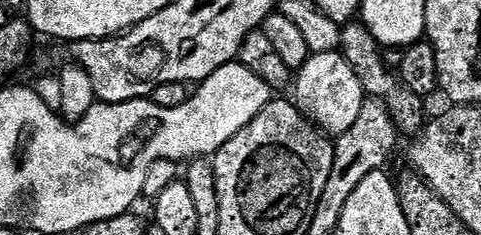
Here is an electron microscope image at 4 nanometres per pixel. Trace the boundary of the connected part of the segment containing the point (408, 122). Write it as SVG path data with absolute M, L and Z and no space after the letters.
M352 20L341 29L338 53L343 55L349 68L353 68L357 80L361 80L364 95L381 100L381 104L385 104L385 108L389 108L389 116L393 116L400 135L414 136L425 125L425 117L423 118L425 100L421 96L417 96L417 92L409 92L409 88L405 88L405 84L399 79L398 73L383 62L383 50L381 45L379 46L379 42L377 35L369 32L369 28L363 25L362 21Z

